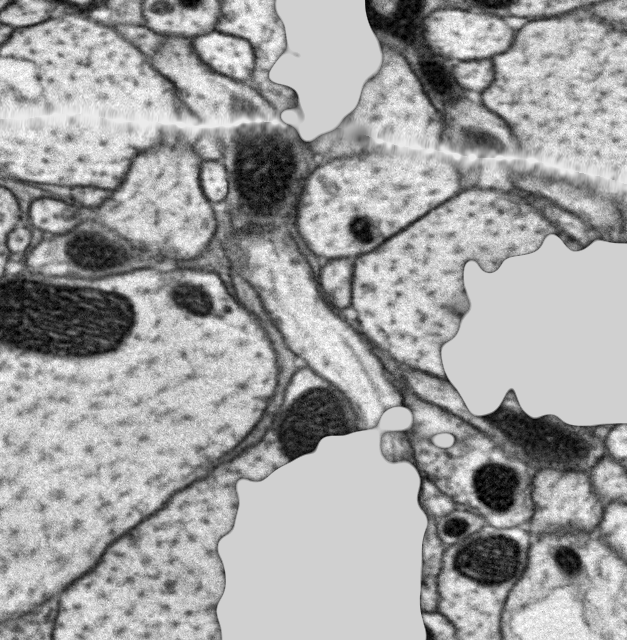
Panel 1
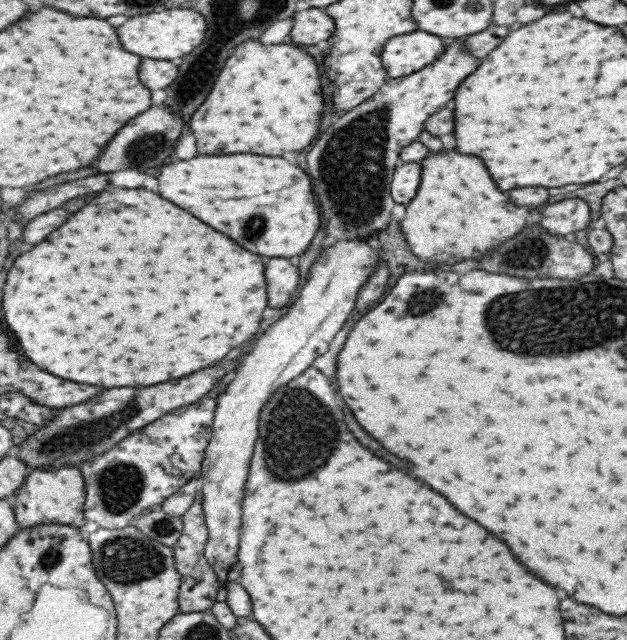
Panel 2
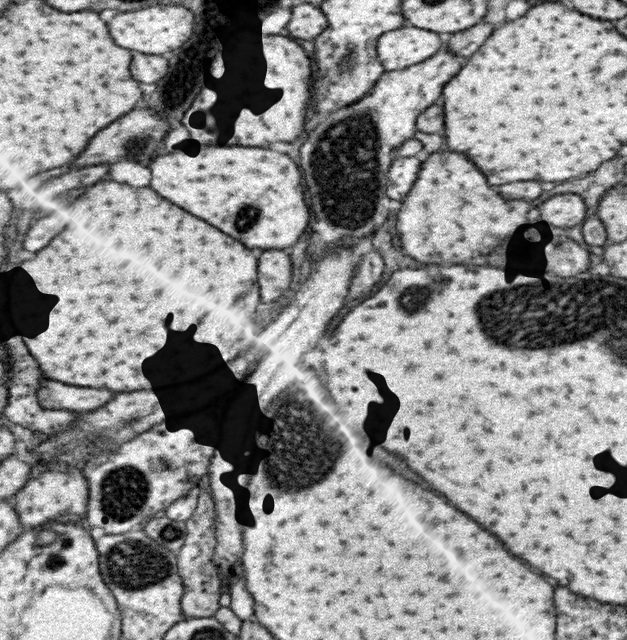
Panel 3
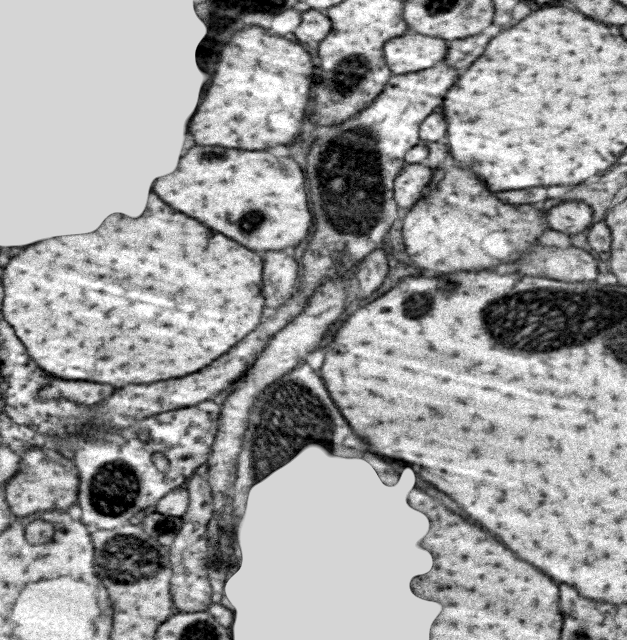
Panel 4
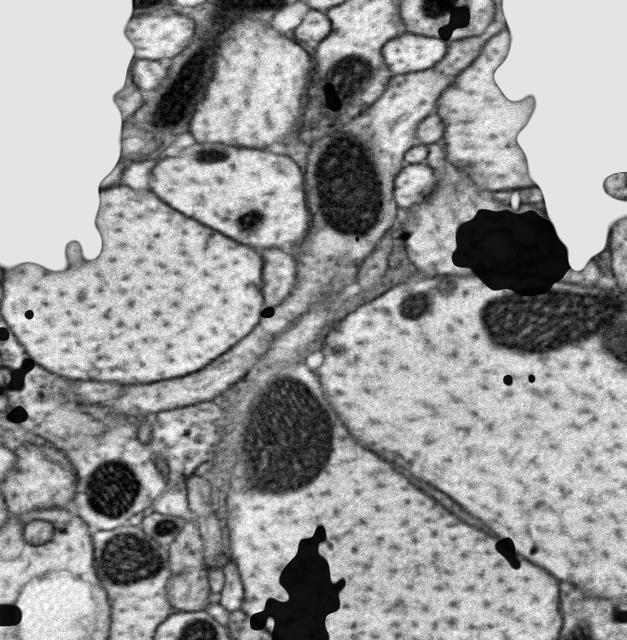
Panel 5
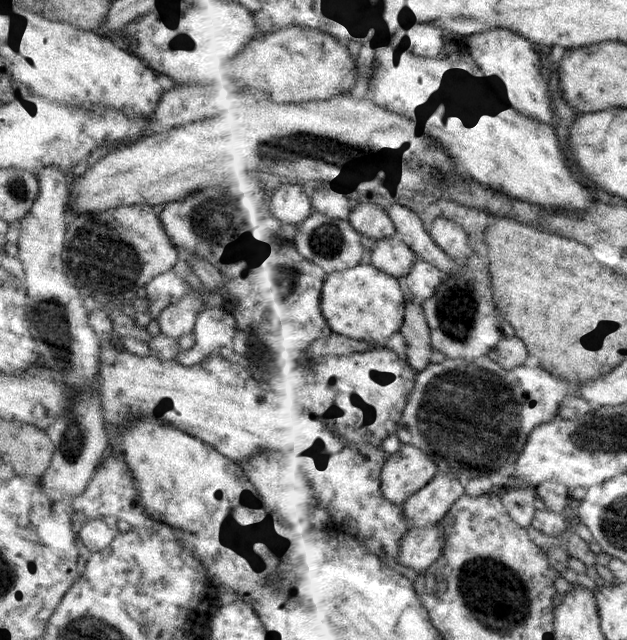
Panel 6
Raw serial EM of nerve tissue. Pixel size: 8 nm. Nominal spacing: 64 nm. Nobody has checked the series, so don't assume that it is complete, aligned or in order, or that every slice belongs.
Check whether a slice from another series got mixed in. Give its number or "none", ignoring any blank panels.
6

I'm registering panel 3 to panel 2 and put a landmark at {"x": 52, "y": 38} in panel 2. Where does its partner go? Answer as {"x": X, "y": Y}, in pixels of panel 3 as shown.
{"x": 46, "y": 32}

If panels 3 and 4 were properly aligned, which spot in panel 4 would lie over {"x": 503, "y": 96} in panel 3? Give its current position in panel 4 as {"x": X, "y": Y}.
{"x": 509, "y": 102}

